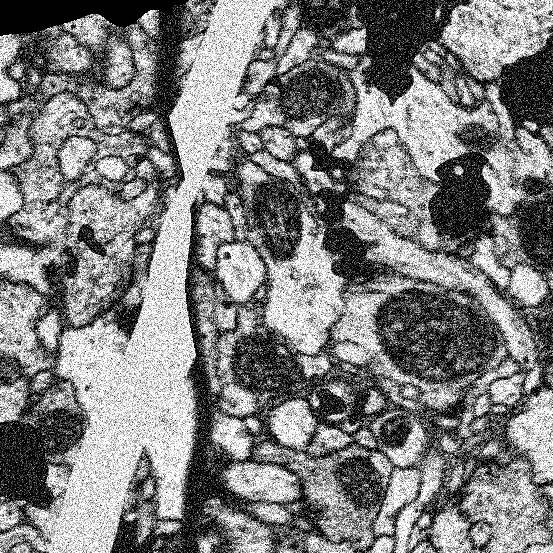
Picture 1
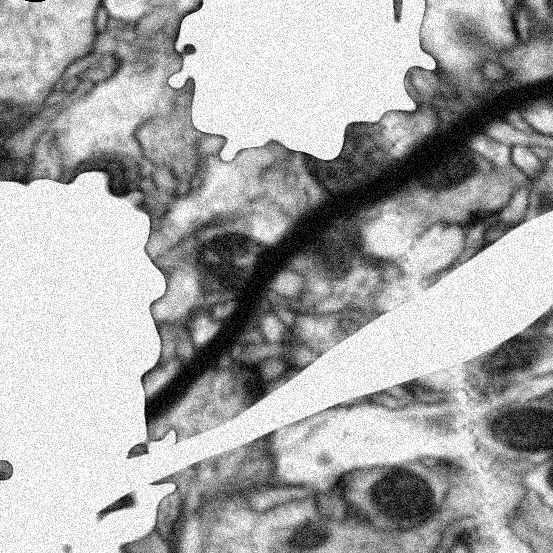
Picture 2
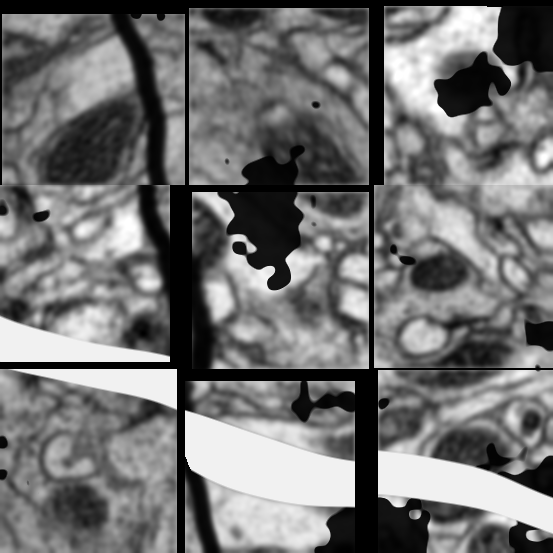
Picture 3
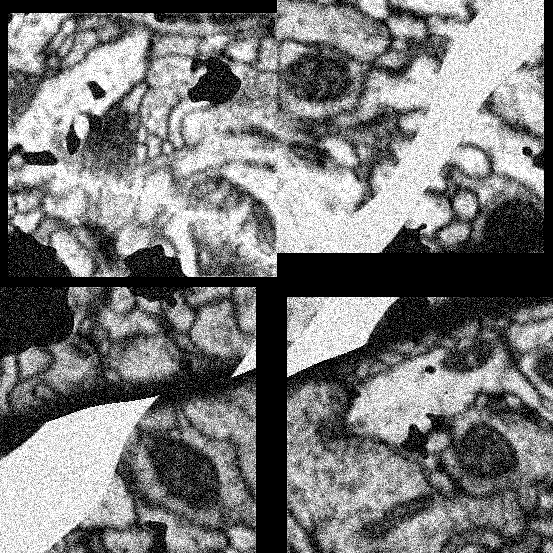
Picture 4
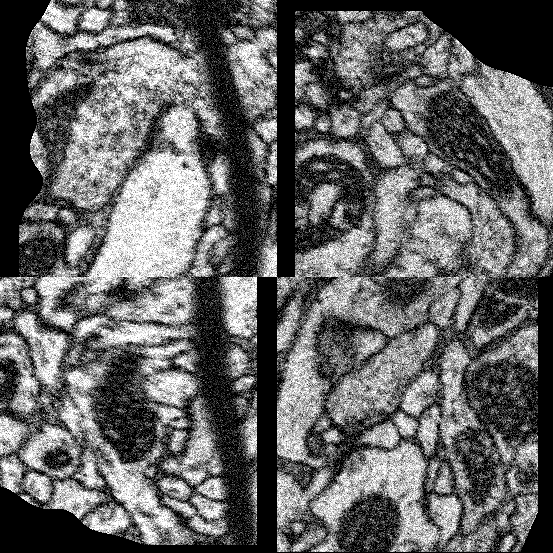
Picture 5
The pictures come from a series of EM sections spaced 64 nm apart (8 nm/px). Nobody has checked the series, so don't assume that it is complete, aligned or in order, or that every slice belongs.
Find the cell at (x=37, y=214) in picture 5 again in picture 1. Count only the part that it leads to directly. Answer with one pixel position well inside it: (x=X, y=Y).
(x=40, y=382)

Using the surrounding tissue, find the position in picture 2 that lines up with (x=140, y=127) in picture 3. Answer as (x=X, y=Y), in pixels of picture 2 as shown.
(x=140, y=175)

